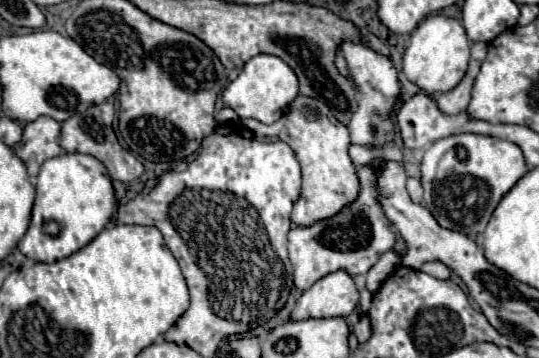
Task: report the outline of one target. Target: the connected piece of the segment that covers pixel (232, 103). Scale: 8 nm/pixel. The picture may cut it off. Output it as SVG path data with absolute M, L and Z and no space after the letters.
M260 54L246 62L240 76L234 82L230 82L228 88L224 90L222 100L226 106L234 108L240 118L258 118L260 120L260 116L286 110L294 102L296 96L298 96L298 78L296 78L294 70L278 56Z

